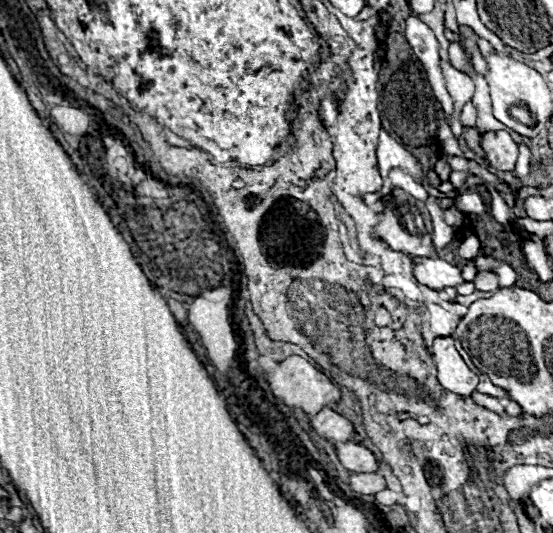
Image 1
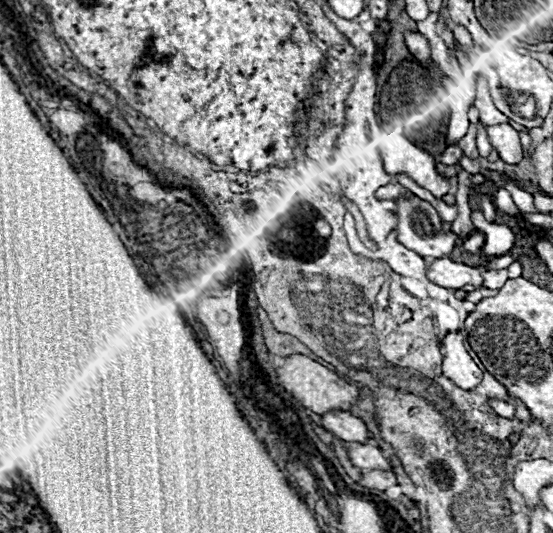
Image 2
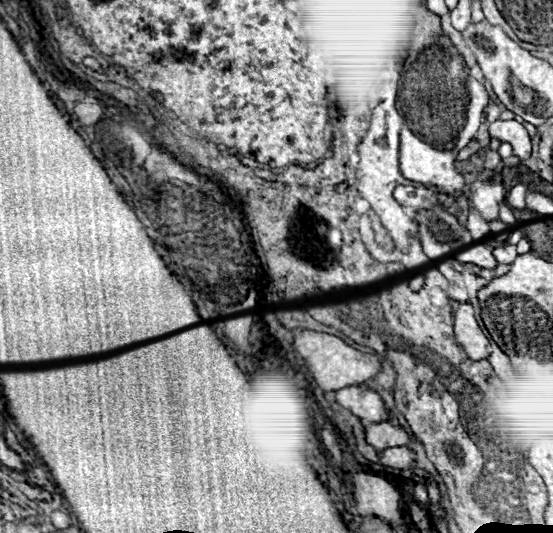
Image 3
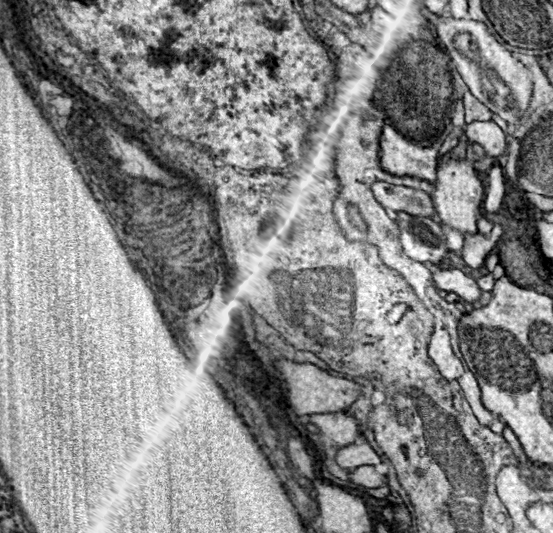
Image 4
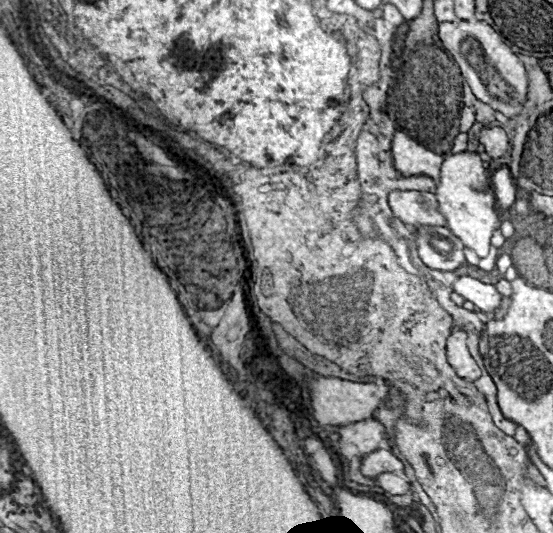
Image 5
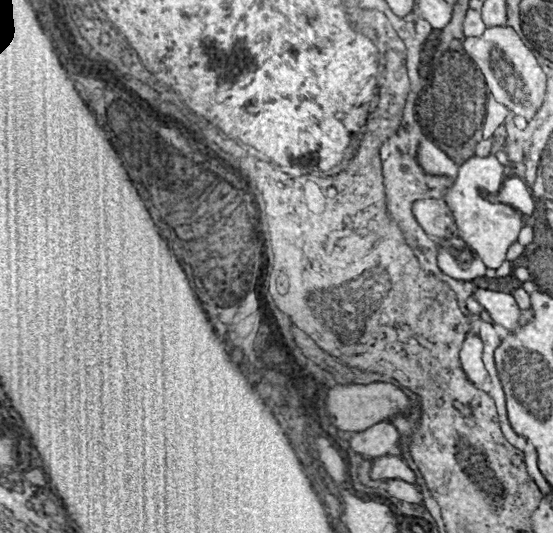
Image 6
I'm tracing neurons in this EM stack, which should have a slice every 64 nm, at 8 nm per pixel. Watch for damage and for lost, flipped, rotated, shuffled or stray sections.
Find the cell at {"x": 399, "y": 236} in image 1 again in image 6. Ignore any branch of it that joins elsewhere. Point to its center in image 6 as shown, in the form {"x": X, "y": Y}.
{"x": 457, "y": 260}

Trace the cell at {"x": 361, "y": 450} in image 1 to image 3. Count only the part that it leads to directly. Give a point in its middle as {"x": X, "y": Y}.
{"x": 379, "y": 435}

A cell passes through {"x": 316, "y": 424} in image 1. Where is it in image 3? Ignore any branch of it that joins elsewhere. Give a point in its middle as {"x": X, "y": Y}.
{"x": 366, "y": 405}

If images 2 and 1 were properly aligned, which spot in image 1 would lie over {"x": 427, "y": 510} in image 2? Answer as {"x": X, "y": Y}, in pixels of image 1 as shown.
{"x": 422, "y": 514}

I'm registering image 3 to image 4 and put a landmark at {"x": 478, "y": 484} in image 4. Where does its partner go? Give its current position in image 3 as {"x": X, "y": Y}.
{"x": 514, "y": 460}

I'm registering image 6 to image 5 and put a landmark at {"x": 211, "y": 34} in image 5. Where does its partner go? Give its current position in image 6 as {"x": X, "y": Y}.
{"x": 237, "y": 31}

